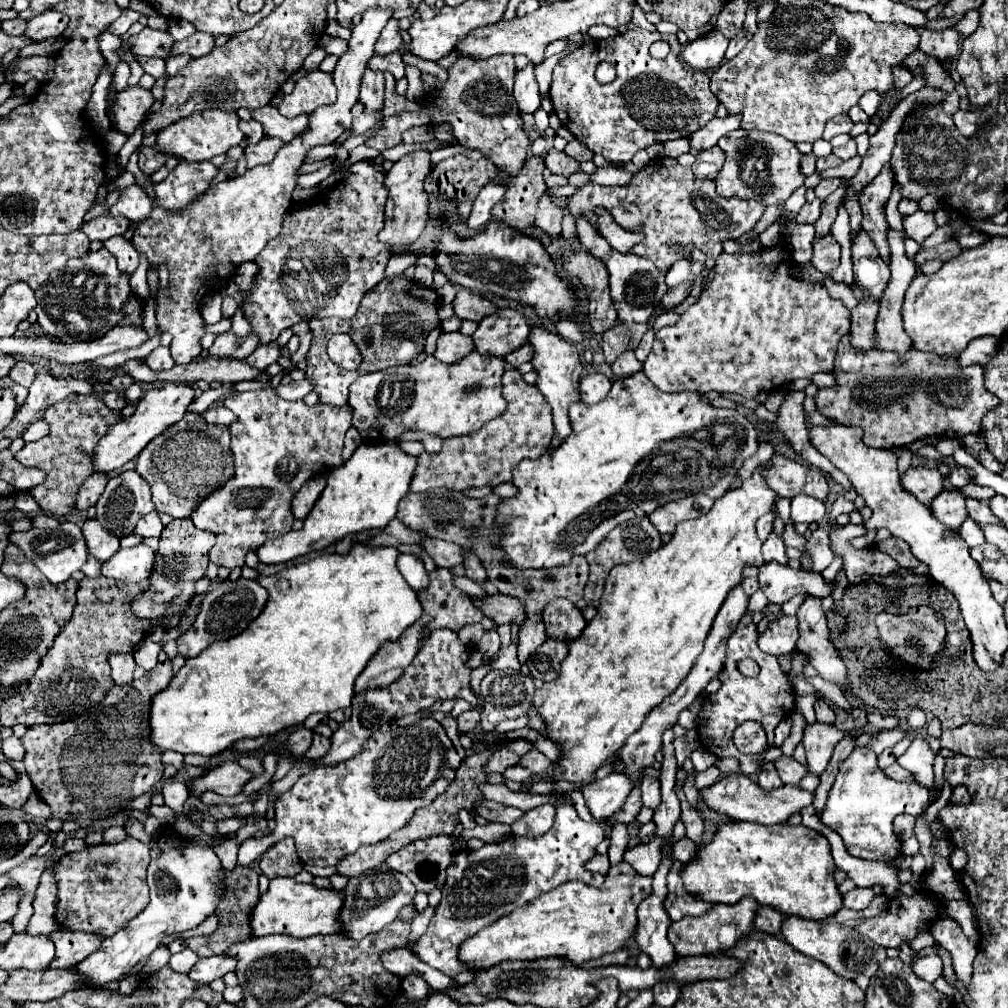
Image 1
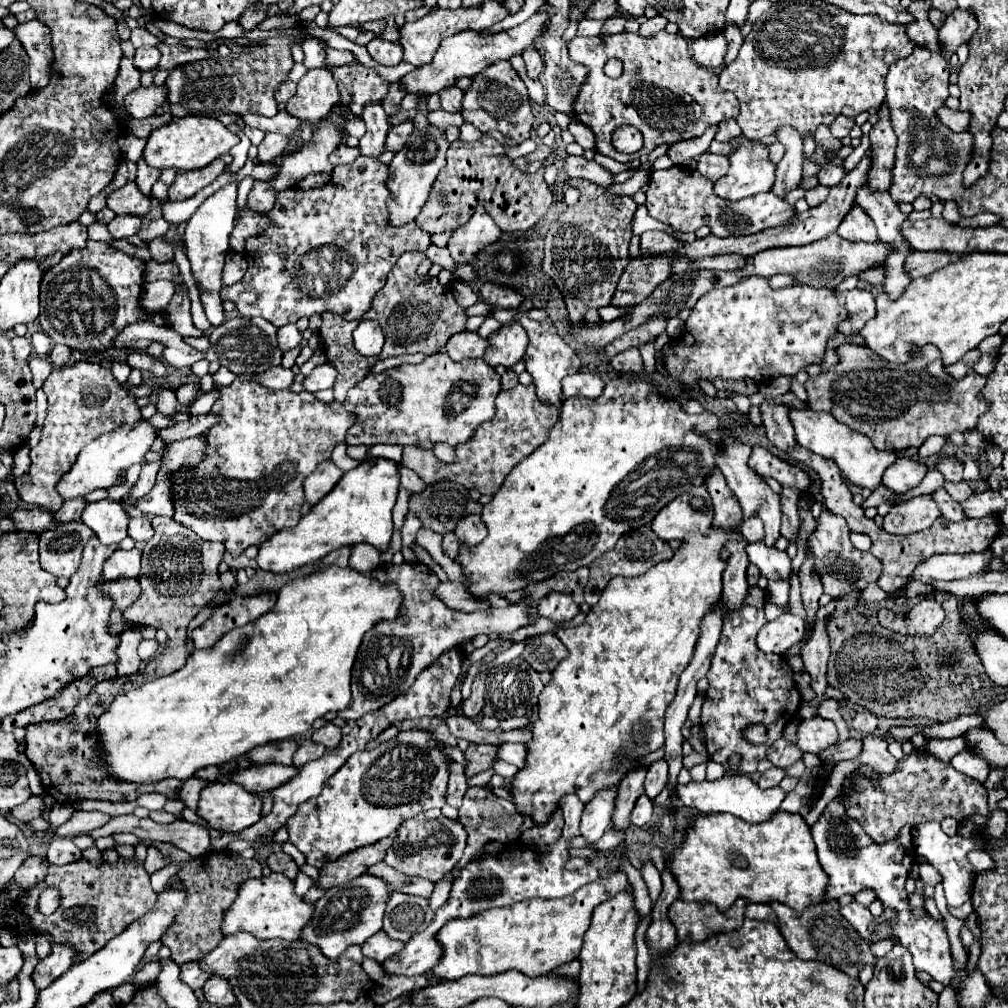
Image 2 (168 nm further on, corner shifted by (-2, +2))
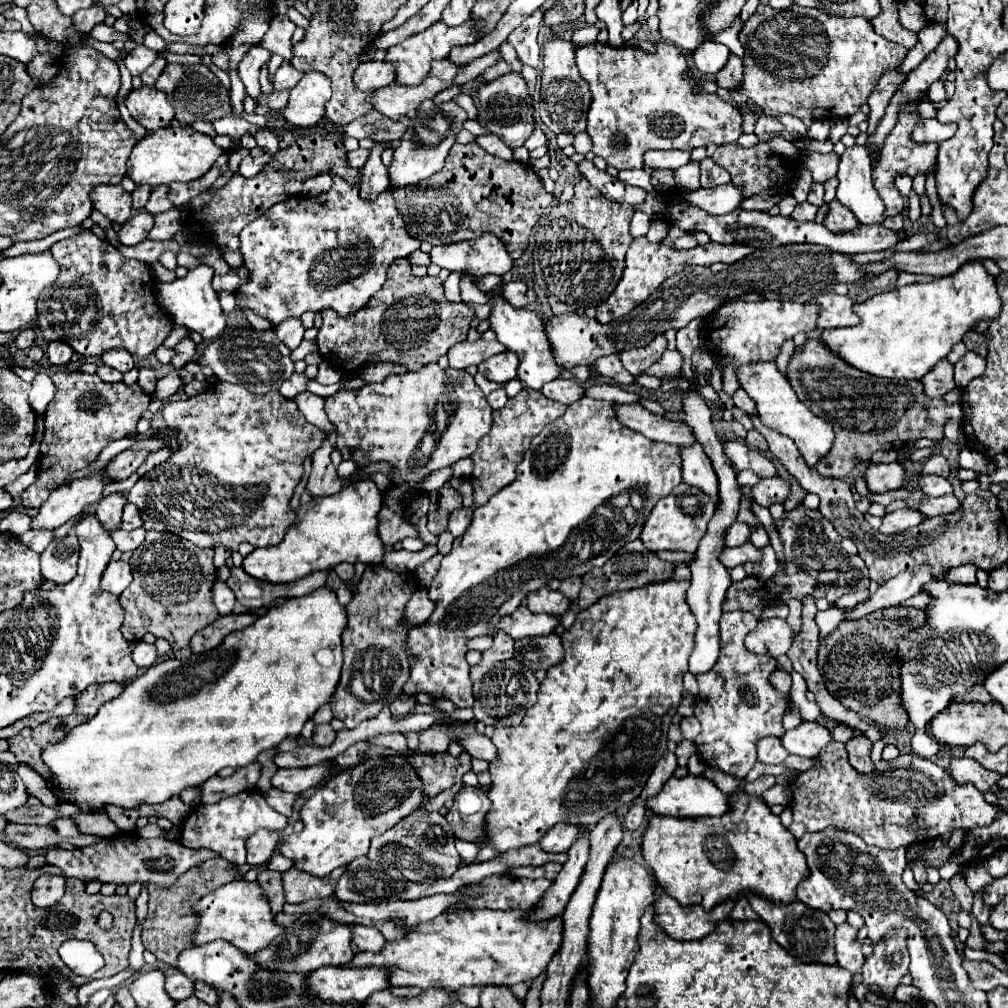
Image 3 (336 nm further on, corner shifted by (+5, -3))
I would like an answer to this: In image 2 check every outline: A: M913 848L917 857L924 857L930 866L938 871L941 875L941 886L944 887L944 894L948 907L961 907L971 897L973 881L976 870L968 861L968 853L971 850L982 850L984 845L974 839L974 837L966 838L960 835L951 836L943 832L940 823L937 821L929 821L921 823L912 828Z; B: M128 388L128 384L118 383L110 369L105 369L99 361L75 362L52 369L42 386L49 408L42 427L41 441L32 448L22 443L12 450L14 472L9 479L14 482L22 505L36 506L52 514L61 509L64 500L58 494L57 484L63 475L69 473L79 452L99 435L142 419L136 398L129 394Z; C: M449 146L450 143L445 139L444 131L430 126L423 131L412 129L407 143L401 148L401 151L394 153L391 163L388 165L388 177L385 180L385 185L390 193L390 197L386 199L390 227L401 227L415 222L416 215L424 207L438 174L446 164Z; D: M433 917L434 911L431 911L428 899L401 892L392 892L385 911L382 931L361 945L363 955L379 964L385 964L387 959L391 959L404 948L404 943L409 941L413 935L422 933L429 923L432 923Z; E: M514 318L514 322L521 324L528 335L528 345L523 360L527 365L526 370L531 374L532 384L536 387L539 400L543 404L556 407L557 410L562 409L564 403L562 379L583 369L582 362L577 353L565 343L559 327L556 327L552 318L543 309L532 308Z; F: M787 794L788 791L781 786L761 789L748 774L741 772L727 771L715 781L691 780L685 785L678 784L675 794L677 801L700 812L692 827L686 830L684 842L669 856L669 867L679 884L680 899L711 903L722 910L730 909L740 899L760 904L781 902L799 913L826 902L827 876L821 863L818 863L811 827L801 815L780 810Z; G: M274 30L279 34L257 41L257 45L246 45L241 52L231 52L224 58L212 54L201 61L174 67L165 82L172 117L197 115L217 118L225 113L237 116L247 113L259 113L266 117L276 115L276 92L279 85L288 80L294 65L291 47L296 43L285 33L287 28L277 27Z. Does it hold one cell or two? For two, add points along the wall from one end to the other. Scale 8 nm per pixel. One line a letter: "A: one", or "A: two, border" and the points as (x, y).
A: one
B: two, border (30, 447), (28, 468), (14, 481)
C: one
D: two, border (382, 930), (390, 937), (397, 938), (403, 943)
E: one
F: two, border (779, 810), (764, 821), (755, 823), (746, 822), (742, 818), (728, 812), (700, 814)
G: one

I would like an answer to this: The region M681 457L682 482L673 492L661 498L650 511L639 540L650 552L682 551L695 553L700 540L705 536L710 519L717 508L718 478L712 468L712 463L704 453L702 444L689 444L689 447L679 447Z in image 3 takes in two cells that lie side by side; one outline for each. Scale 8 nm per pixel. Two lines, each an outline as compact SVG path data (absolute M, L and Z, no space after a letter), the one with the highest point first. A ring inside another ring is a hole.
M689 444L689 447L679 447L681 457L682 481L690 486L703 490L711 499L718 498L718 478L712 468L712 463L704 453L702 444Z
M681 482L673 492L665 498L661 498L650 511L646 519L639 540L643 547L650 552L682 551L695 553L700 540L705 536L710 519L713 518L717 503L711 496L707 496L703 490Z

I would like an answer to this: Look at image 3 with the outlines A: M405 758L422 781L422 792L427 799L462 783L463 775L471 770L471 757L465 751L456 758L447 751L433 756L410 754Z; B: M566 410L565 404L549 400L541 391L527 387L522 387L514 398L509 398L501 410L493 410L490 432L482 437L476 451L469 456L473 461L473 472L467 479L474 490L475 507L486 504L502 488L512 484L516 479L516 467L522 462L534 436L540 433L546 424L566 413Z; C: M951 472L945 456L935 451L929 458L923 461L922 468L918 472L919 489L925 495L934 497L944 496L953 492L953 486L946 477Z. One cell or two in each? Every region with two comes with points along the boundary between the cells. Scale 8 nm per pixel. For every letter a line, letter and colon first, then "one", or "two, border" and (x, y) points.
A: one
B: one
C: two, border (919, 472), (932, 474), (945, 477)

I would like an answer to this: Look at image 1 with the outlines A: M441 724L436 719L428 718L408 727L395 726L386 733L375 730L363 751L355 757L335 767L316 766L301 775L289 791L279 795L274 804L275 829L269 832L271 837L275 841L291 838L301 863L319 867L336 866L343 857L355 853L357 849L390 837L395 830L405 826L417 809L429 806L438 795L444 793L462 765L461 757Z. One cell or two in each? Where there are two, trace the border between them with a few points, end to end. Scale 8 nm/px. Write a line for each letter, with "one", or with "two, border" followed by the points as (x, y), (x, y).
A: one

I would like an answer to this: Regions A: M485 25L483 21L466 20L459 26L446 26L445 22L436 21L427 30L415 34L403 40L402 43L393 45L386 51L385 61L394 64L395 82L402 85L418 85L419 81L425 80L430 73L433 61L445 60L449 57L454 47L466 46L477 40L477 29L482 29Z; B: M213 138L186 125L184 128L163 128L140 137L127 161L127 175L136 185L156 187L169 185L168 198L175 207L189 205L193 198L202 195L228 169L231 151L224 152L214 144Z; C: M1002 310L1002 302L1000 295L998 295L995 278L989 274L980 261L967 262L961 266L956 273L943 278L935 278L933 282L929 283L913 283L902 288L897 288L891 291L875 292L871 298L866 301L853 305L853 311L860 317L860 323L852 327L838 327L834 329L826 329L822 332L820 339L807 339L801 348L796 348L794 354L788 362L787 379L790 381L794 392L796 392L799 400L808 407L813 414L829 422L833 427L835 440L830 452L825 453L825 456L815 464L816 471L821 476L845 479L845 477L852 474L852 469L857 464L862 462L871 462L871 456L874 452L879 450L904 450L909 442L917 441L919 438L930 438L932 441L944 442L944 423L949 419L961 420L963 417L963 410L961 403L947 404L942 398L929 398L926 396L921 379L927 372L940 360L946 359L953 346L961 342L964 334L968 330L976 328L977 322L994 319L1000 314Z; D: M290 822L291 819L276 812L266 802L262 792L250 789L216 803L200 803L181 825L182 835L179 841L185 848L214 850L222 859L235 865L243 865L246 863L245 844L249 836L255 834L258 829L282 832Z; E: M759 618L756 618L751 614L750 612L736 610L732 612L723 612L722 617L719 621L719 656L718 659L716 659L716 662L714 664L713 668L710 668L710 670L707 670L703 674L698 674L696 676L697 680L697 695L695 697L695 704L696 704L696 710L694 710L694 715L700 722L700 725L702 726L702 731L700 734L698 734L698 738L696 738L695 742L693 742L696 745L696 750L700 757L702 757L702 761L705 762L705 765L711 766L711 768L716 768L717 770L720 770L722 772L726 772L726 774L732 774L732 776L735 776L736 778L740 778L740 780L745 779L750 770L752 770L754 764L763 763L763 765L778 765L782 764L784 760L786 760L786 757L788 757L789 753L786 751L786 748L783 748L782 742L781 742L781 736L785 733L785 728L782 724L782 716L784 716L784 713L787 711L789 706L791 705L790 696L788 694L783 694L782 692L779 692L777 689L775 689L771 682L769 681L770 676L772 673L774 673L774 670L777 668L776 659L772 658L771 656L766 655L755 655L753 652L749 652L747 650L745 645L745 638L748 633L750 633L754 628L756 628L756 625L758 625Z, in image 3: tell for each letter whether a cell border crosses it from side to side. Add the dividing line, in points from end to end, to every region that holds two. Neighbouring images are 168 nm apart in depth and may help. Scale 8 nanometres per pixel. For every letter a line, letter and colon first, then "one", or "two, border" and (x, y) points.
A: one
B: two, border (223, 151), (211, 166), (197, 178), (185, 182), (174, 181), (168, 184)
C: two, border (820, 338), (833, 353), (861, 371), (883, 378), (920, 380)
D: one
E: two, border (780, 738), (776, 735), (767, 735), (756, 743), (756, 759), (758, 761)

